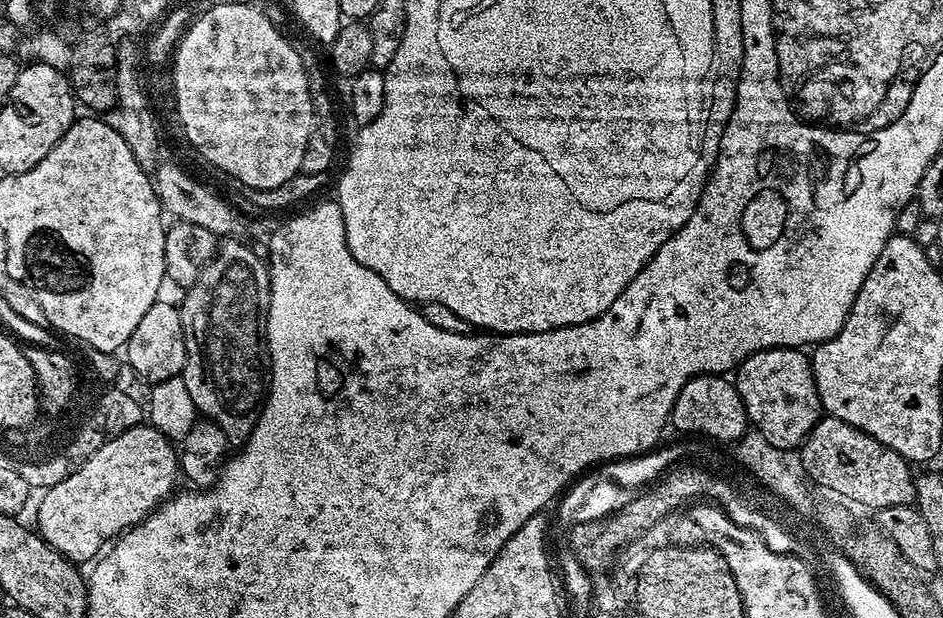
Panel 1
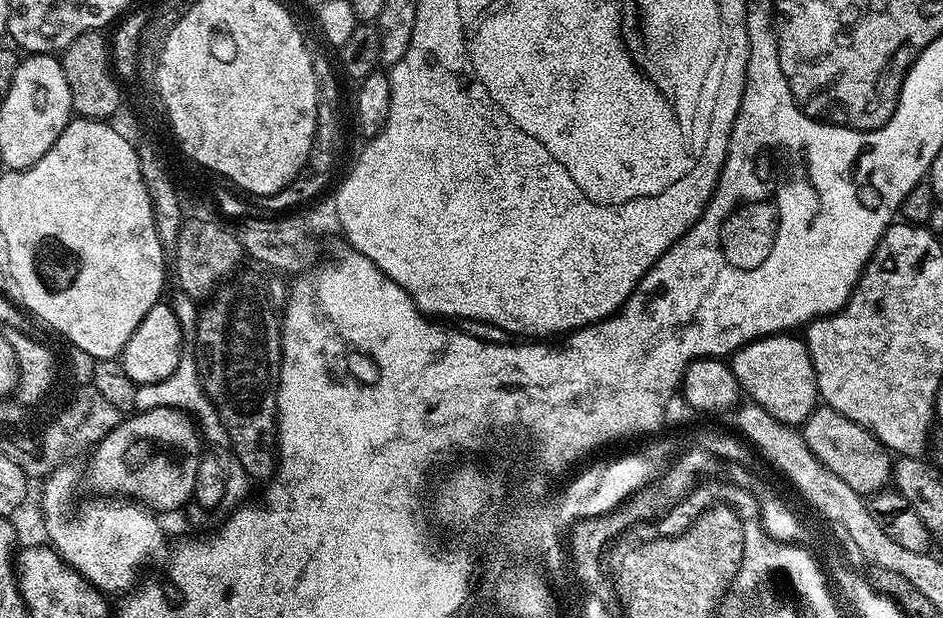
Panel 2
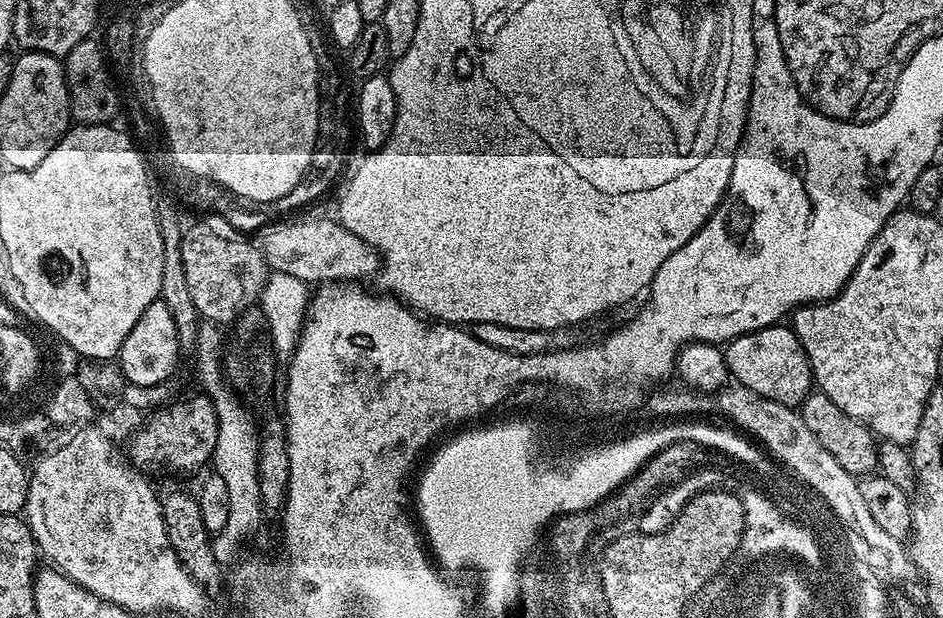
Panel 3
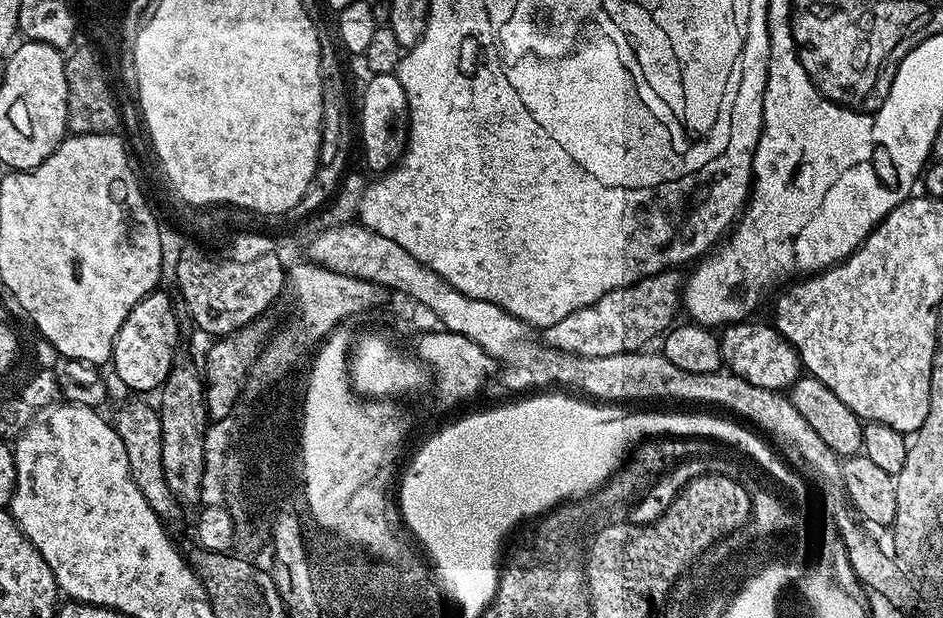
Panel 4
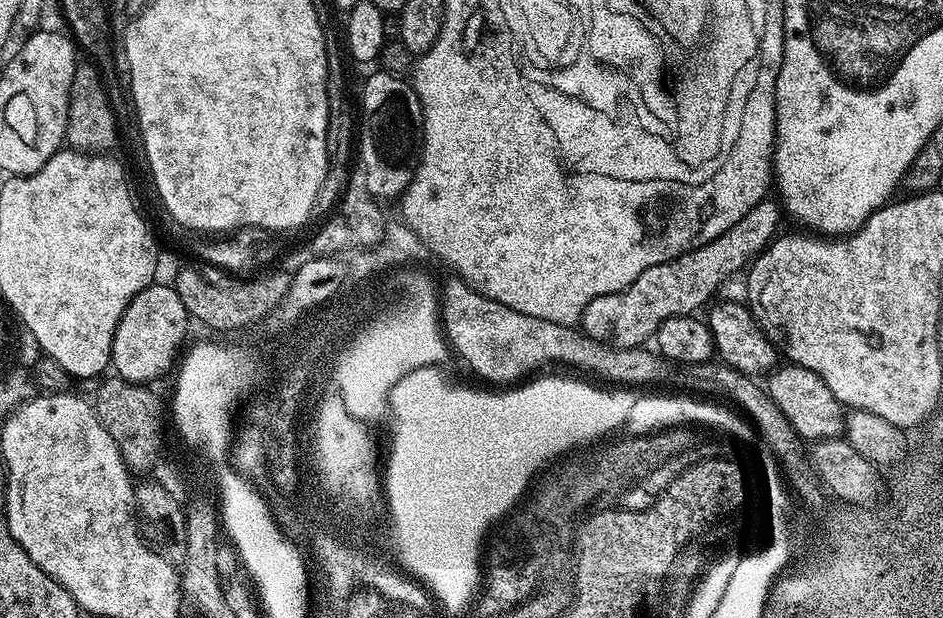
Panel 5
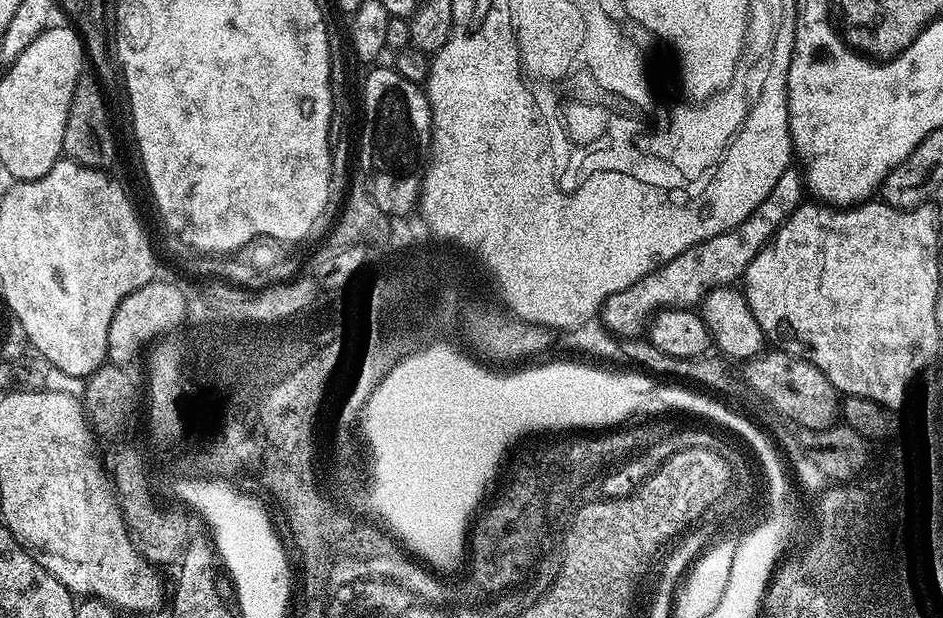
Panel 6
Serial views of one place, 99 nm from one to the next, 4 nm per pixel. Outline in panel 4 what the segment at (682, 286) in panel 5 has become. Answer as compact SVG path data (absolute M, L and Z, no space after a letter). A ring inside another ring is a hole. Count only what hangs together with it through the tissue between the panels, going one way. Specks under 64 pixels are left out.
M669 270L648 276L644 280L634 282L630 286L622 286L618 290L610 290L585 308L574 310L562 318L562 322L554 322L554 326L543 329L542 340L549 348L562 350L566 354L578 354L582 358L610 358L610 354L622 354L623 352L639 352L652 339L673 327L677 319L676 311L679 313L682 308L682 276L679 271Z

